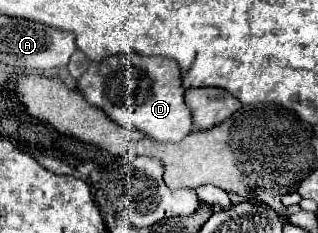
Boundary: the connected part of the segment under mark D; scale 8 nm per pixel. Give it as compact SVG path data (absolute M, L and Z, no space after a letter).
M126 51L106 57L98 63L94 61L78 79L78 89L86 93L86 99L92 105L98 105L112 121L142 129L154 141L176 143L194 129L190 107L184 101L186 89L182 87L180 65L170 57L146 57L134 51Z

